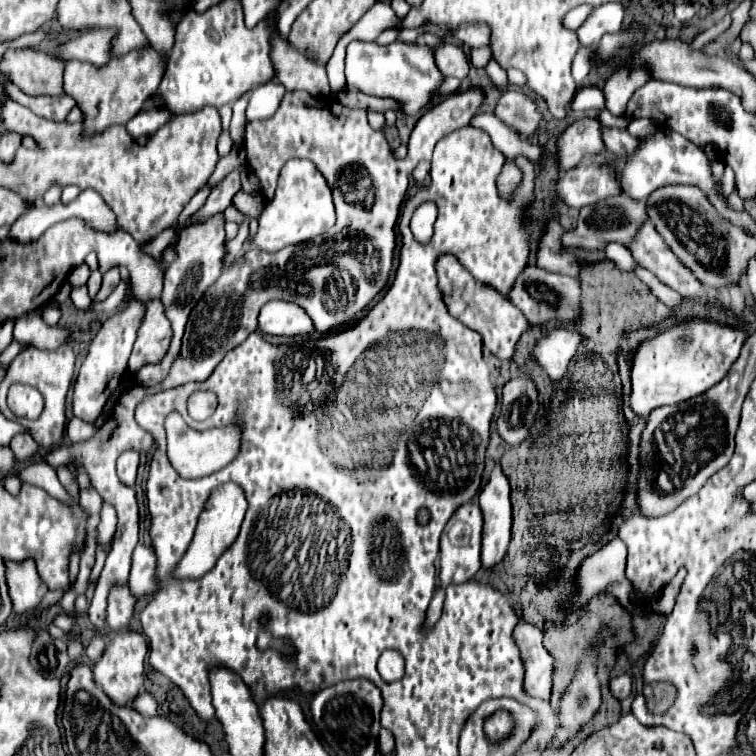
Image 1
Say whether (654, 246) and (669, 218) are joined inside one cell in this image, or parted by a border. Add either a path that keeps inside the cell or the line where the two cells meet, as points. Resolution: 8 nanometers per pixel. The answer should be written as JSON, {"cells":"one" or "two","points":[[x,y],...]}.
{"cells":"two","points":[[648,219],[655,225],[657,232],[663,237],[671,252],[677,256],[683,263],[683,266],[691,270],[698,278],[698,281],[707,289]]}

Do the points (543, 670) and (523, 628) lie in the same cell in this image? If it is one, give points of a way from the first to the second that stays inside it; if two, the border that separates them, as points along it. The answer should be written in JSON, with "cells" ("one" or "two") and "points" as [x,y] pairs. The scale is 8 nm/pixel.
{"cells":"one","points":[[539,649]]}

